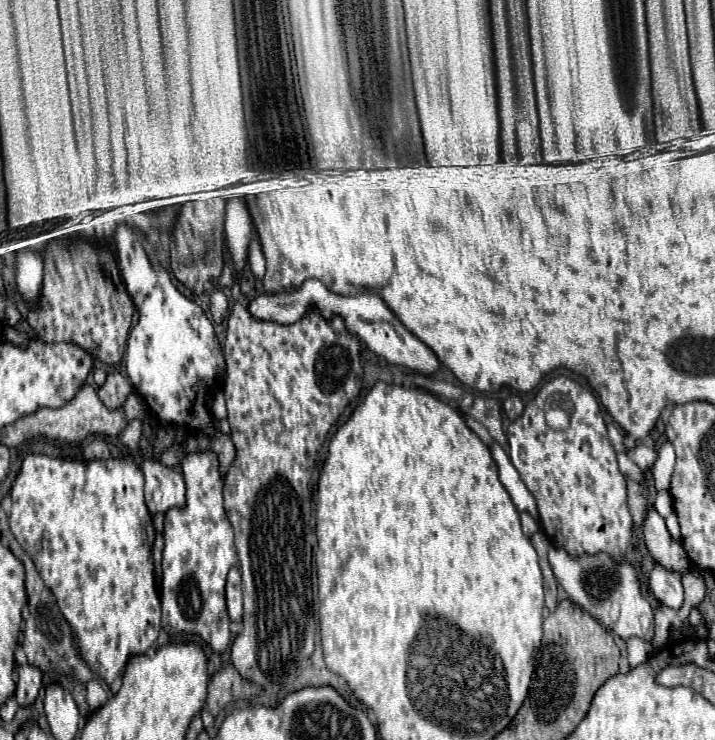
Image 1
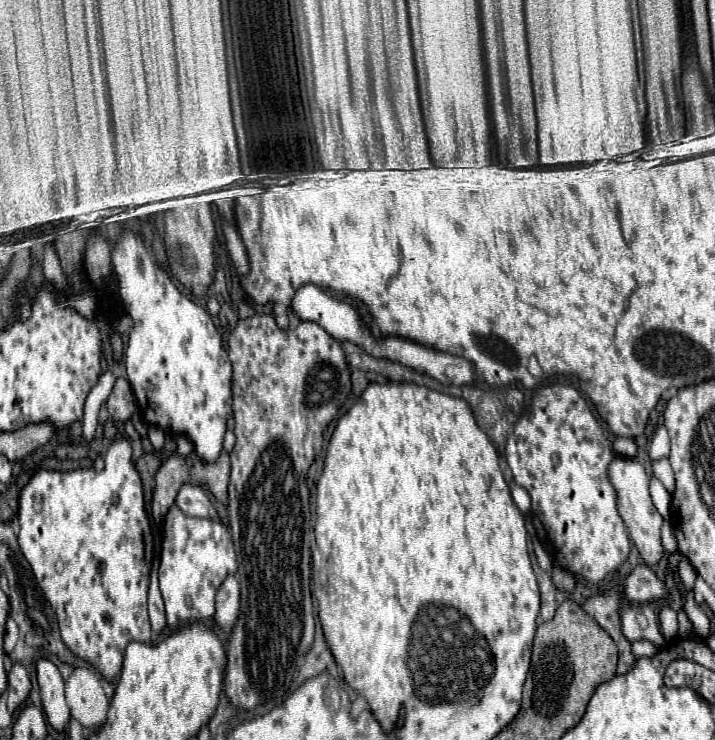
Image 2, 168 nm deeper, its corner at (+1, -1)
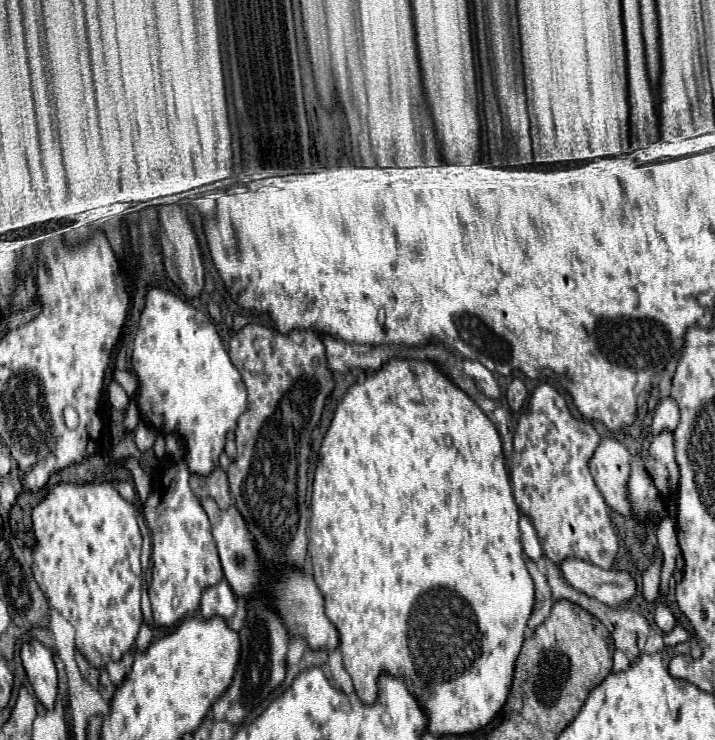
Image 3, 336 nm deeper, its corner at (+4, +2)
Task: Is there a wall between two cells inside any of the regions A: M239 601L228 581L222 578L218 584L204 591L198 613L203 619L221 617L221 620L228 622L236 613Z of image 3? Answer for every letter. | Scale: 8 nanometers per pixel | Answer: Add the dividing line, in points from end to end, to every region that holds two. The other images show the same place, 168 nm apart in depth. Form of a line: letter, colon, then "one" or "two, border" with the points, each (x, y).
A: one

